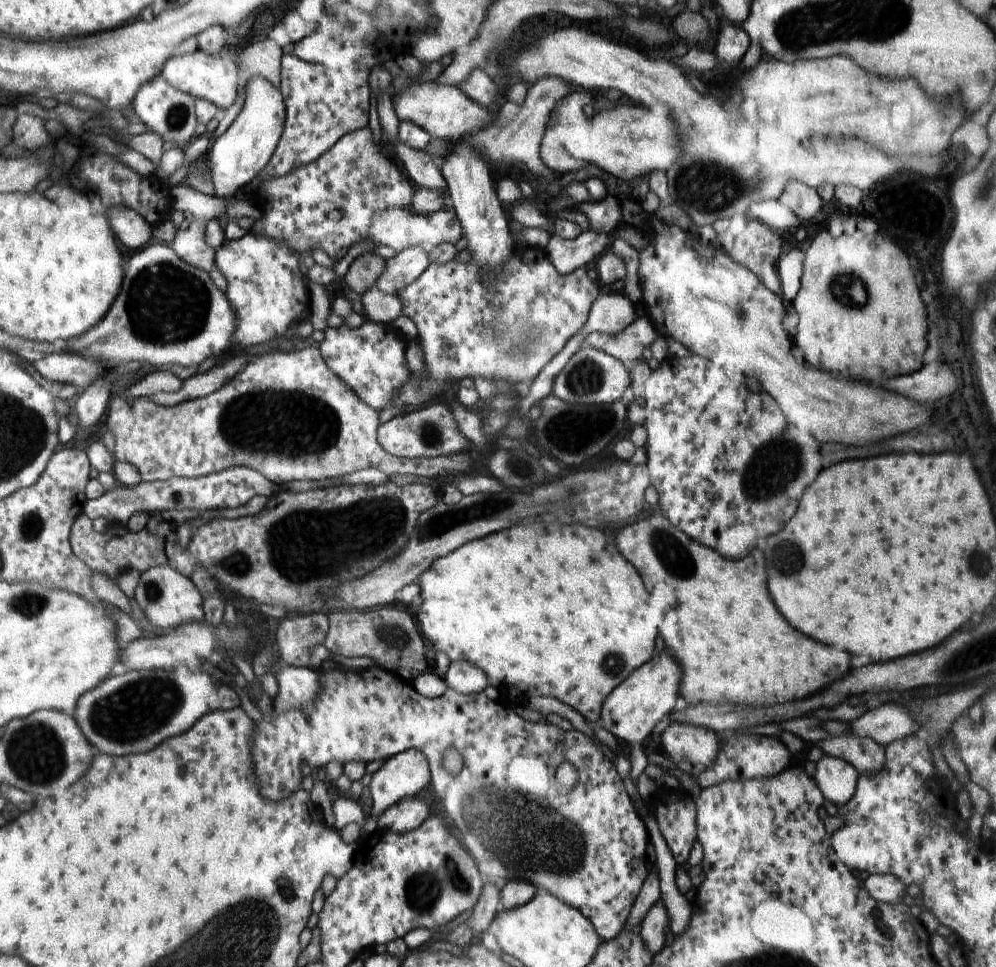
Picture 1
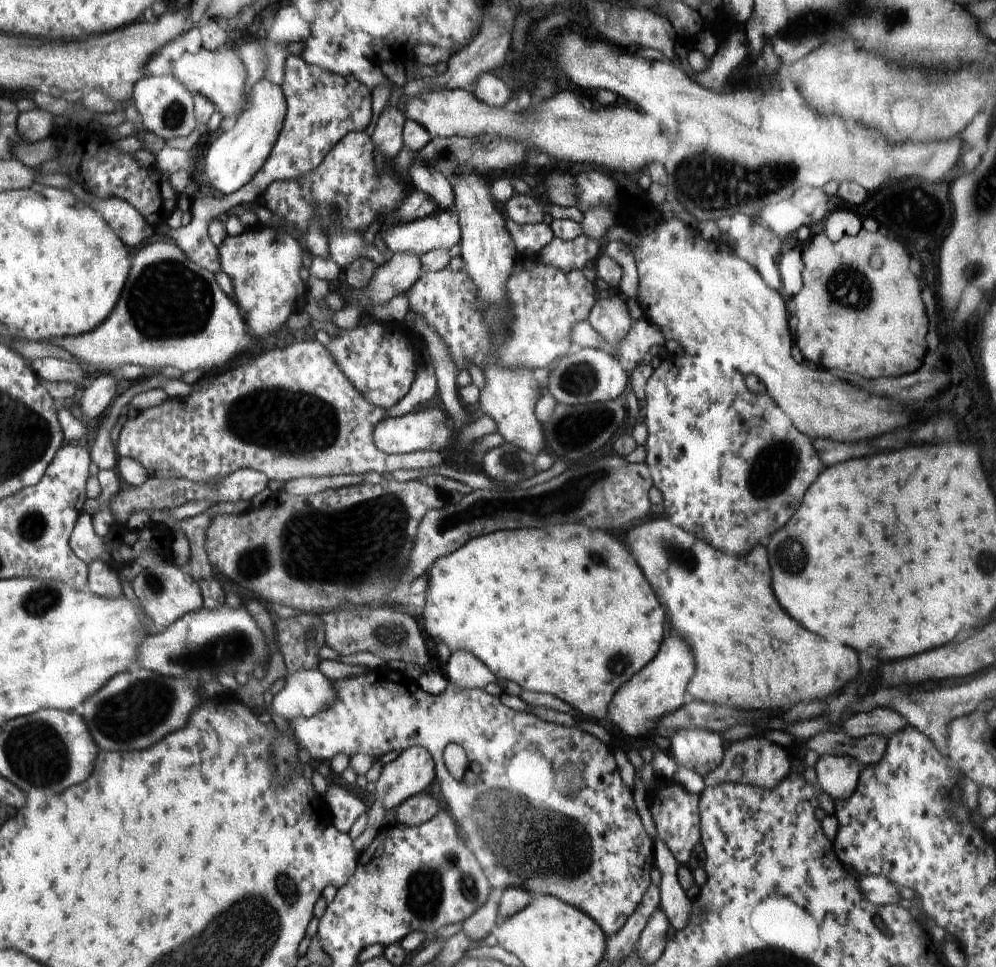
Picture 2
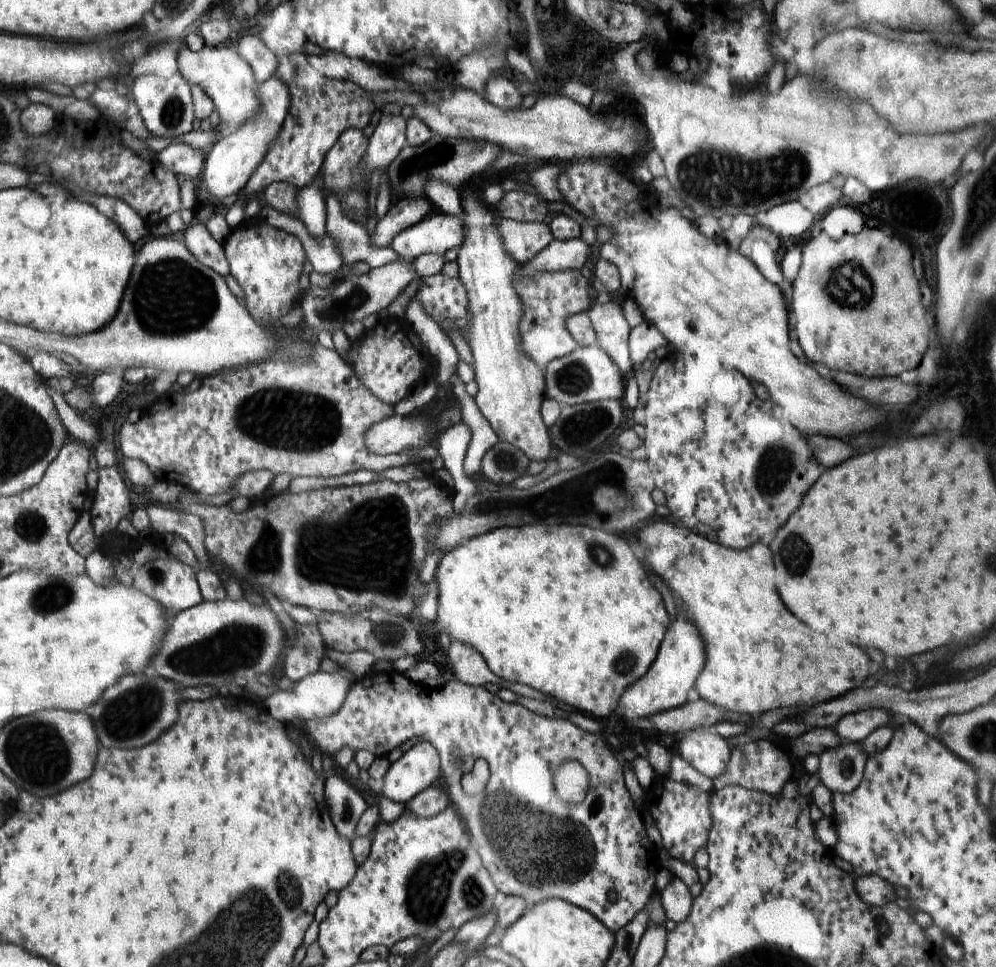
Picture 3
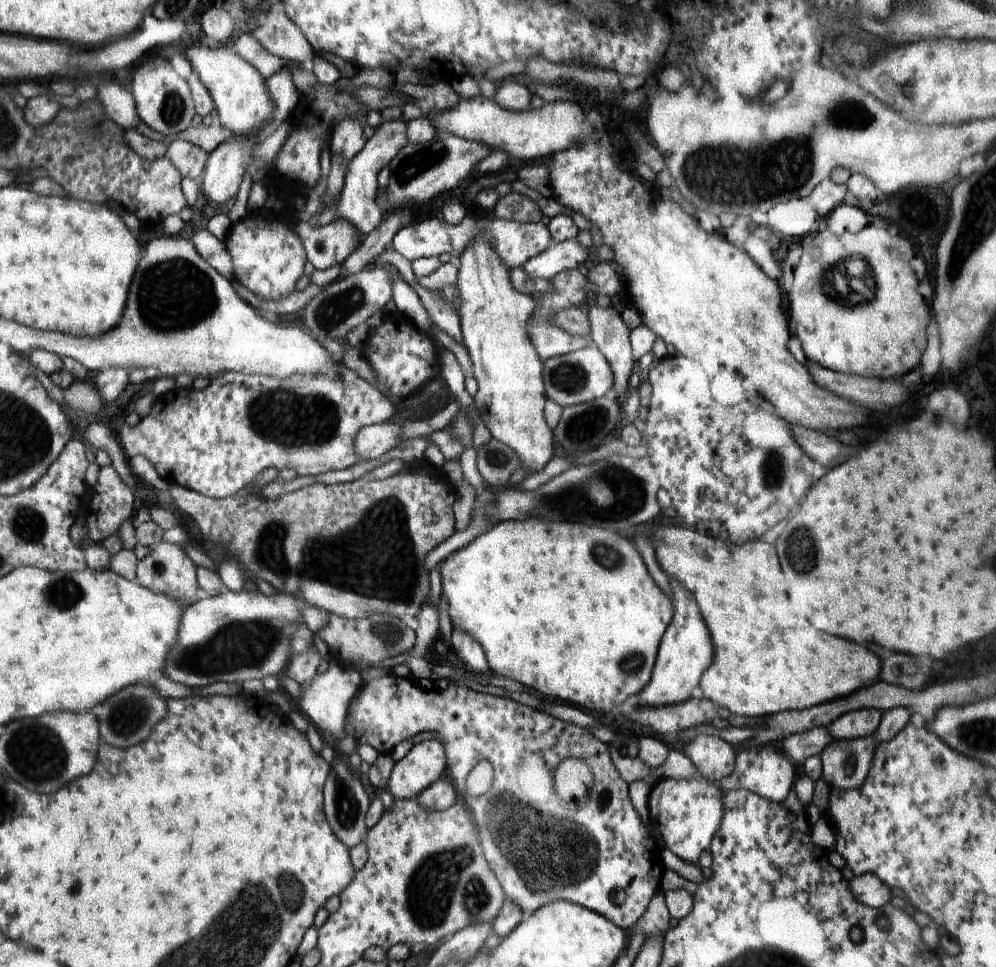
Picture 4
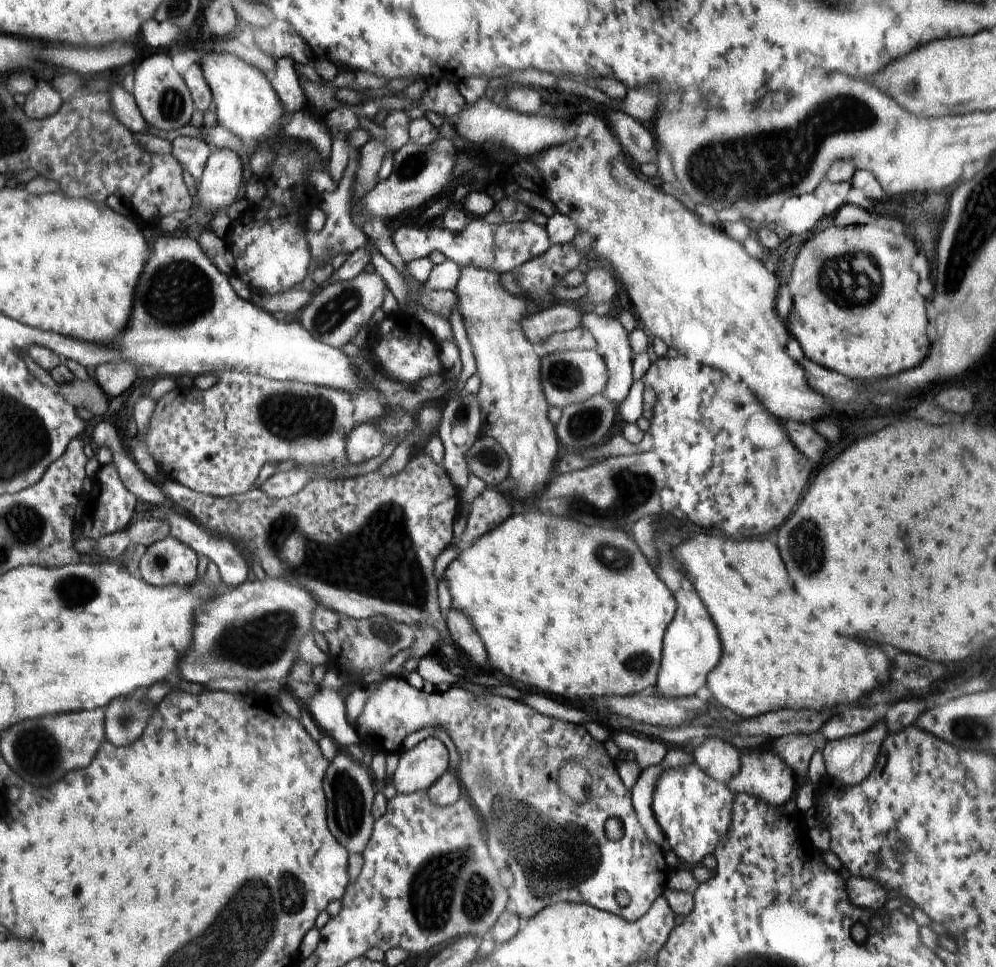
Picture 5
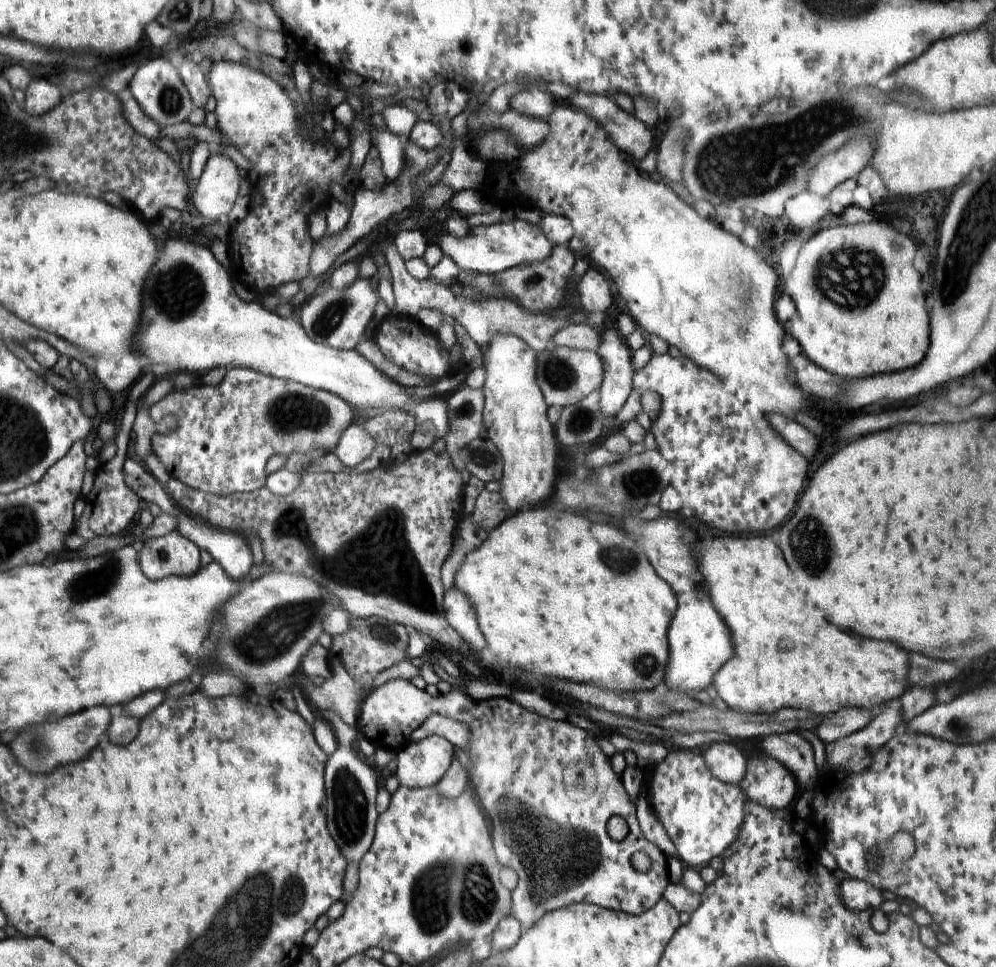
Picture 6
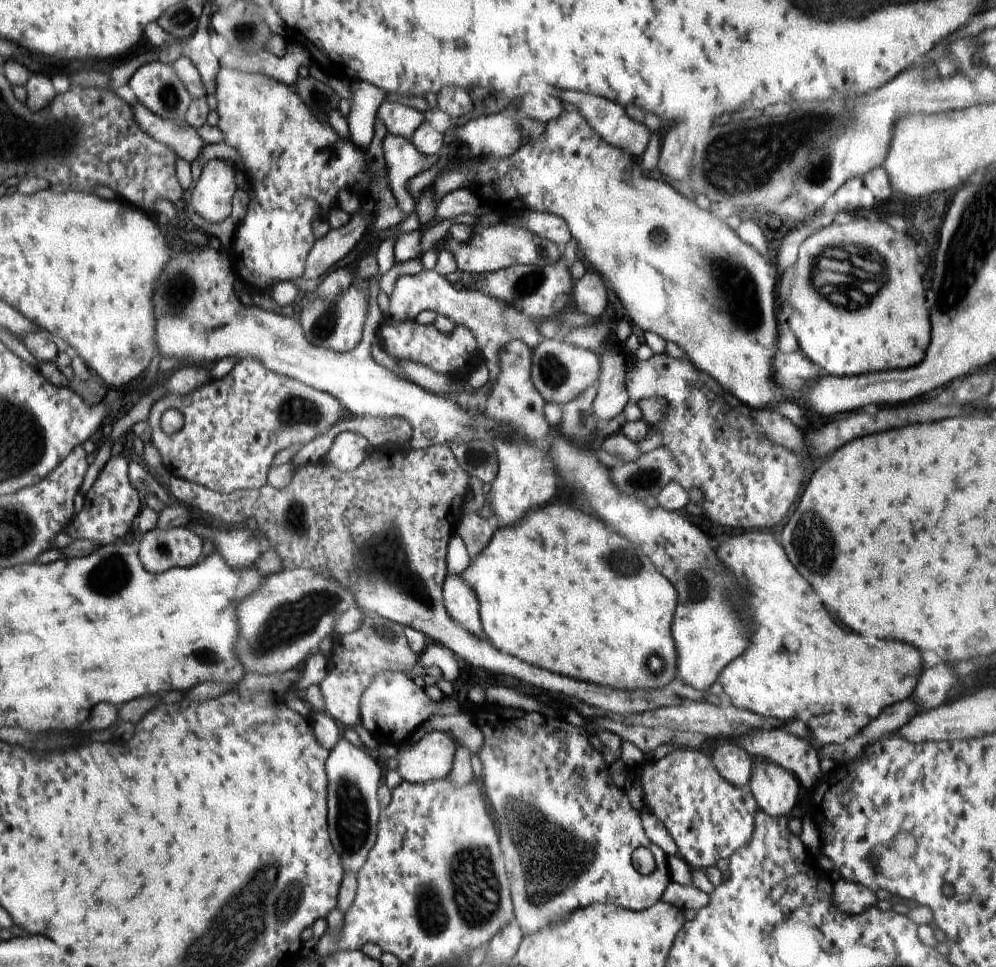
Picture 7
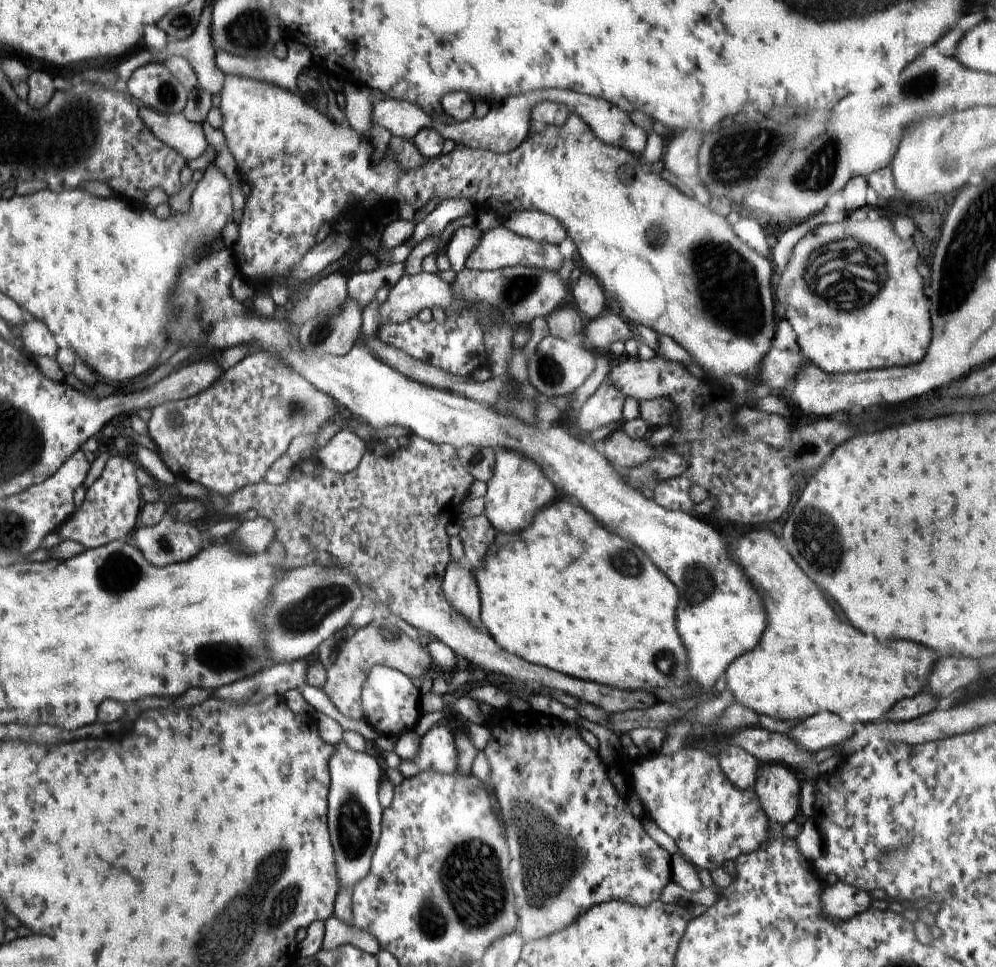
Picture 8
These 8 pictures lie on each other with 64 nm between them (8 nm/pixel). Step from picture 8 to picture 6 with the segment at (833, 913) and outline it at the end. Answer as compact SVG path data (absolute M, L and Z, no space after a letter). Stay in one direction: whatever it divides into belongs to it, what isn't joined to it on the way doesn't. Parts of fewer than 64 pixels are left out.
M841 877L840 898L844 906L854 912L877 910L885 902L881 891L872 884L845 877Z

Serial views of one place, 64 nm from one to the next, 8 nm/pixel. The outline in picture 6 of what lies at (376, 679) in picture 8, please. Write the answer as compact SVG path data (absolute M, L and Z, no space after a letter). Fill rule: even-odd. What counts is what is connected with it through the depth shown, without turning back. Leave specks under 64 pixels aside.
M391 679L365 697L362 708L358 710L357 728L376 749L398 751L408 743L411 732L431 714L462 722L470 730L470 742L465 749L472 762L472 767L467 770L469 785L490 816L492 842L498 862L518 874L518 886L511 892L509 914L521 922L522 928L530 928L546 912L572 903L584 901L638 916L663 898L665 888L671 883L667 856L644 837L636 819L635 802L622 786L621 779L612 769L610 758L596 744L592 733L568 720L555 721L540 716L512 699L489 697L476 700L454 689L446 694L431 696L404 679ZM579 773L585 777L582 786L575 781ZM612 816L622 816L628 826L626 837L619 842L612 840L606 829ZM634 852L644 852L650 858L650 868L646 872L639 872L632 865L630 858Z

